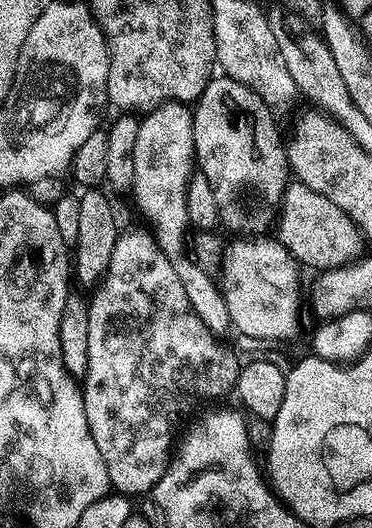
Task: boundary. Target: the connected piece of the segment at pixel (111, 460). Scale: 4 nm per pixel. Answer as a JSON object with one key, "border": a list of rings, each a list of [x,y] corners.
{"border":[[[145,227],[134,228],[131,232],[123,231],[118,237],[116,246],[112,250],[112,256],[108,262],[107,270],[102,275],[93,289],[94,297],[90,300],[90,308],[86,300],[77,290],[71,291],[64,302],[64,310],[60,314],[60,354],[64,358],[64,366],[75,378],[82,378],[86,372],[86,384],[81,385],[82,401],[84,402],[84,414],[88,418],[88,426],[92,430],[92,438],[96,438],[96,446],[100,450],[100,458],[104,458],[104,466],[108,466],[108,478],[111,489],[115,493],[121,493],[129,498],[136,496],[145,497],[160,482],[160,478],[166,472],[166,466],[172,459],[172,445],[174,440],[174,423],[181,412],[190,412],[201,400],[210,400],[221,392],[226,392],[238,383],[238,370],[240,356],[228,343],[221,344],[219,337],[196,314],[192,308],[192,302],[188,302],[188,294],[184,294],[184,282],[180,282],[180,274],[172,270],[172,262],[164,258],[160,246],[155,242],[153,235]]]}

